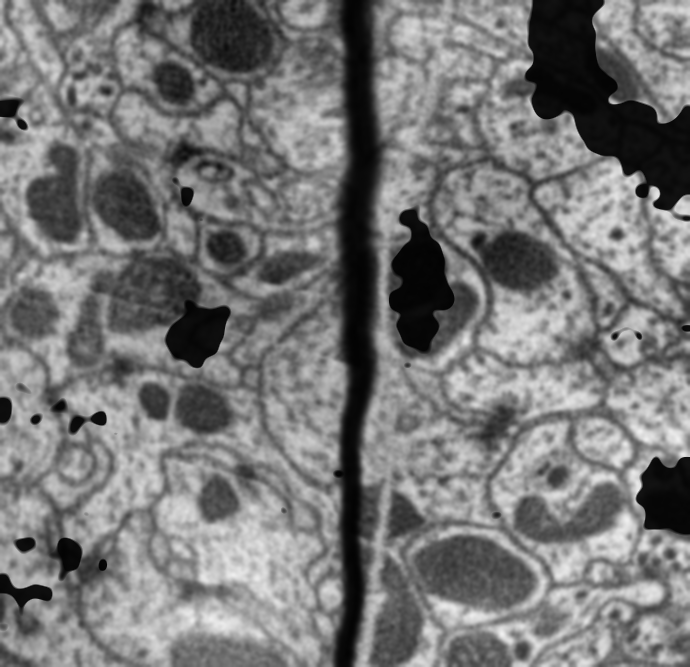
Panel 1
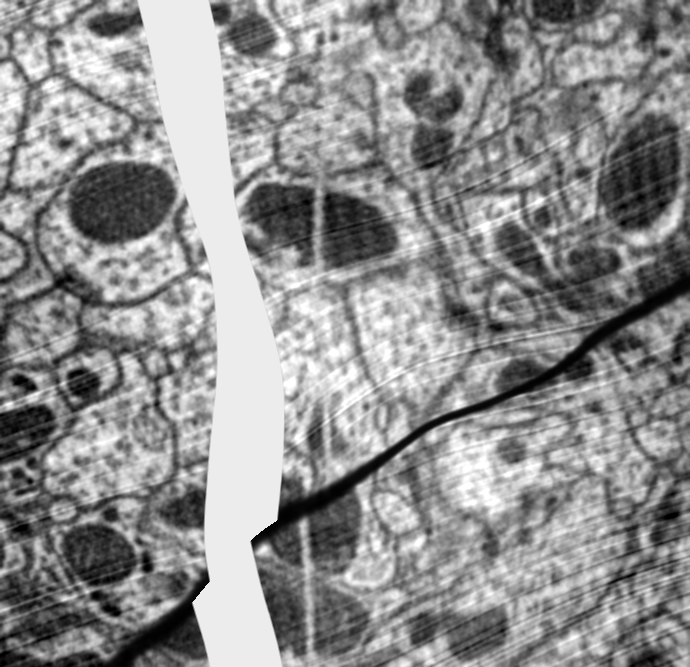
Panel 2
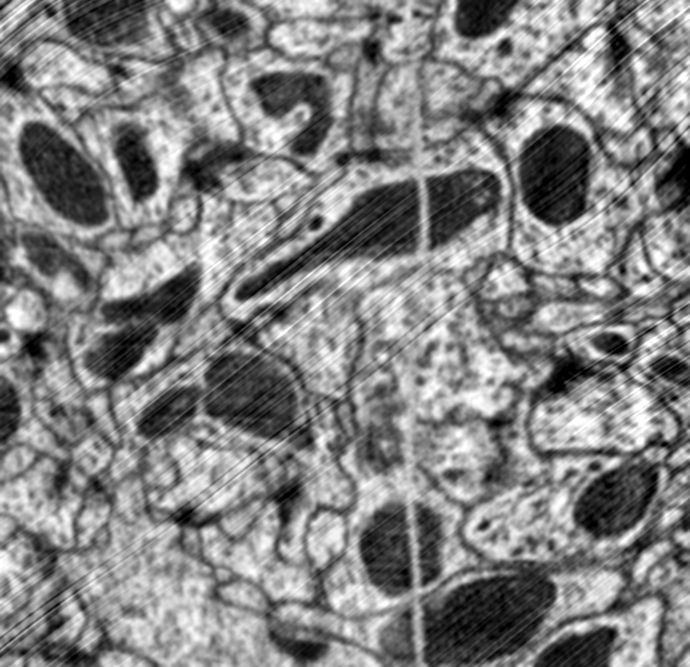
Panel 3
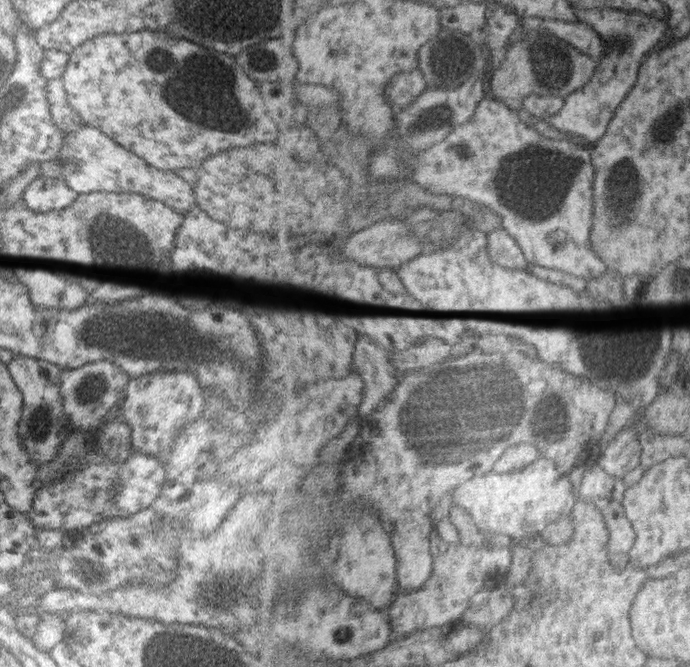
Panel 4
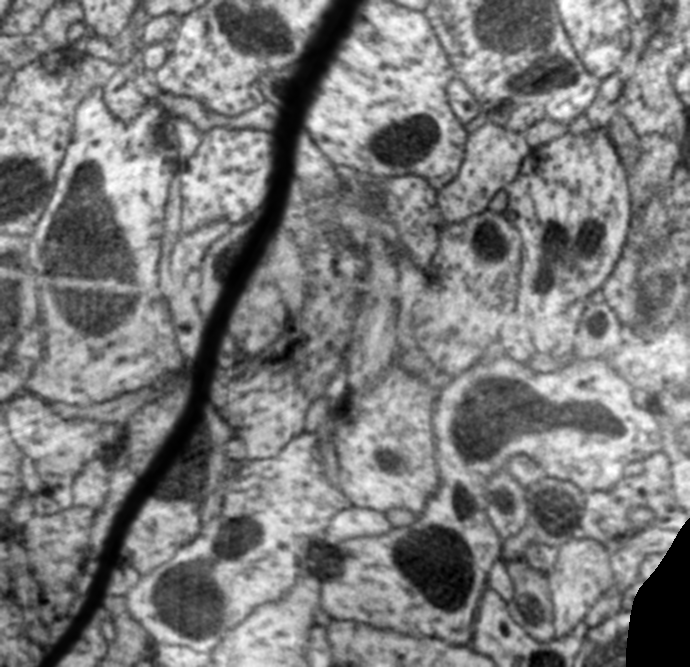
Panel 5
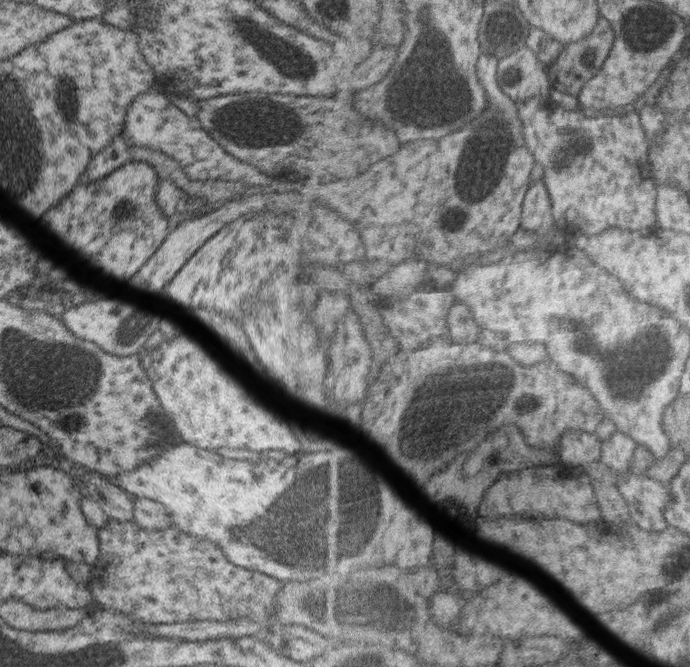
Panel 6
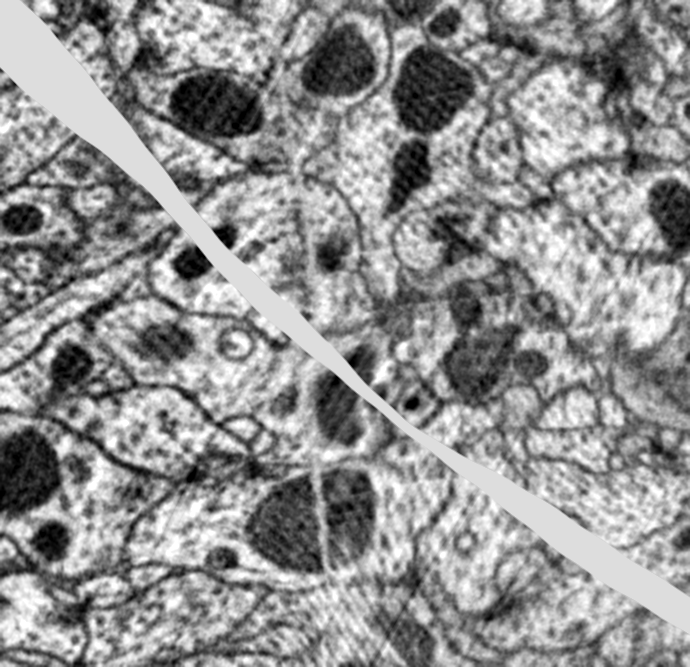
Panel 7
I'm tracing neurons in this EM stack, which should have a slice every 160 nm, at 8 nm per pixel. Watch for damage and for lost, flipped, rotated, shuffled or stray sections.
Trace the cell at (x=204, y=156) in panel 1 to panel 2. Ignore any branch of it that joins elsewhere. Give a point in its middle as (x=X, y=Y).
(x=526, y=163)

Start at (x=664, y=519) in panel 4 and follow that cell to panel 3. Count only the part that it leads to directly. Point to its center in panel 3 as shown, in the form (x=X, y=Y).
(x=40, y=501)

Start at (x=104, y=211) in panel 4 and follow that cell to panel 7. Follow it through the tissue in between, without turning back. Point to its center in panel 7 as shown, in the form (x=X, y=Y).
(x=22, y=218)

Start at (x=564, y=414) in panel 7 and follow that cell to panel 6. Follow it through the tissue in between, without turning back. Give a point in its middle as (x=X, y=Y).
(x=581, y=448)

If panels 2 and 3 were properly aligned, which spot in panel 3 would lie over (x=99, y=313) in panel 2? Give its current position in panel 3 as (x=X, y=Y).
(x=579, y=290)

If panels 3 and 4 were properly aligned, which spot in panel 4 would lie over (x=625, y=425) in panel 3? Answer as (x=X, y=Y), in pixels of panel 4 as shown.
(x=82, y=503)

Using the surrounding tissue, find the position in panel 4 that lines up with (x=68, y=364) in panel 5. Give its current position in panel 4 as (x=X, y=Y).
(x=354, y=579)

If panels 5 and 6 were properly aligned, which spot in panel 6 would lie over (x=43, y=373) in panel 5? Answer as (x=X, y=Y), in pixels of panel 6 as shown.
(x=409, y=559)

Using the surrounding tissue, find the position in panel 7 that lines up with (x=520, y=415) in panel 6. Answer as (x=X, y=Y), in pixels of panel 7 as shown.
(x=539, y=378)

